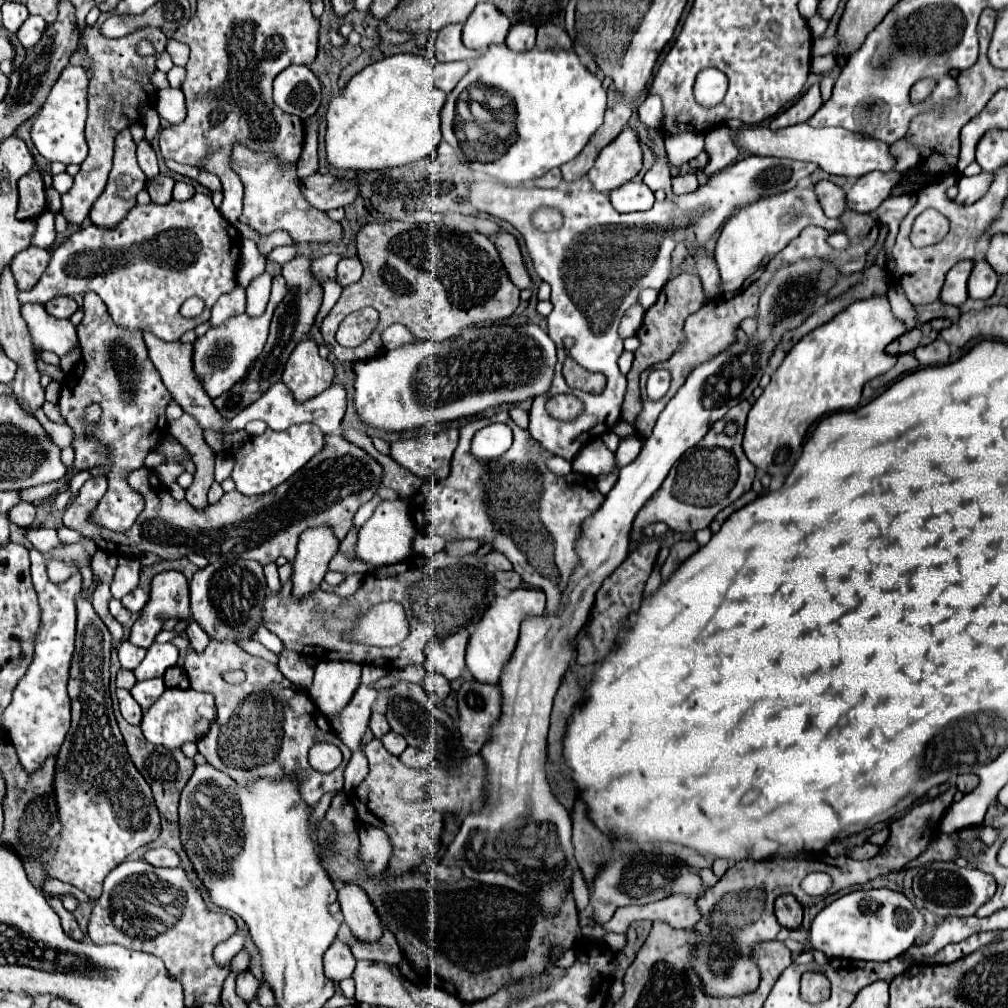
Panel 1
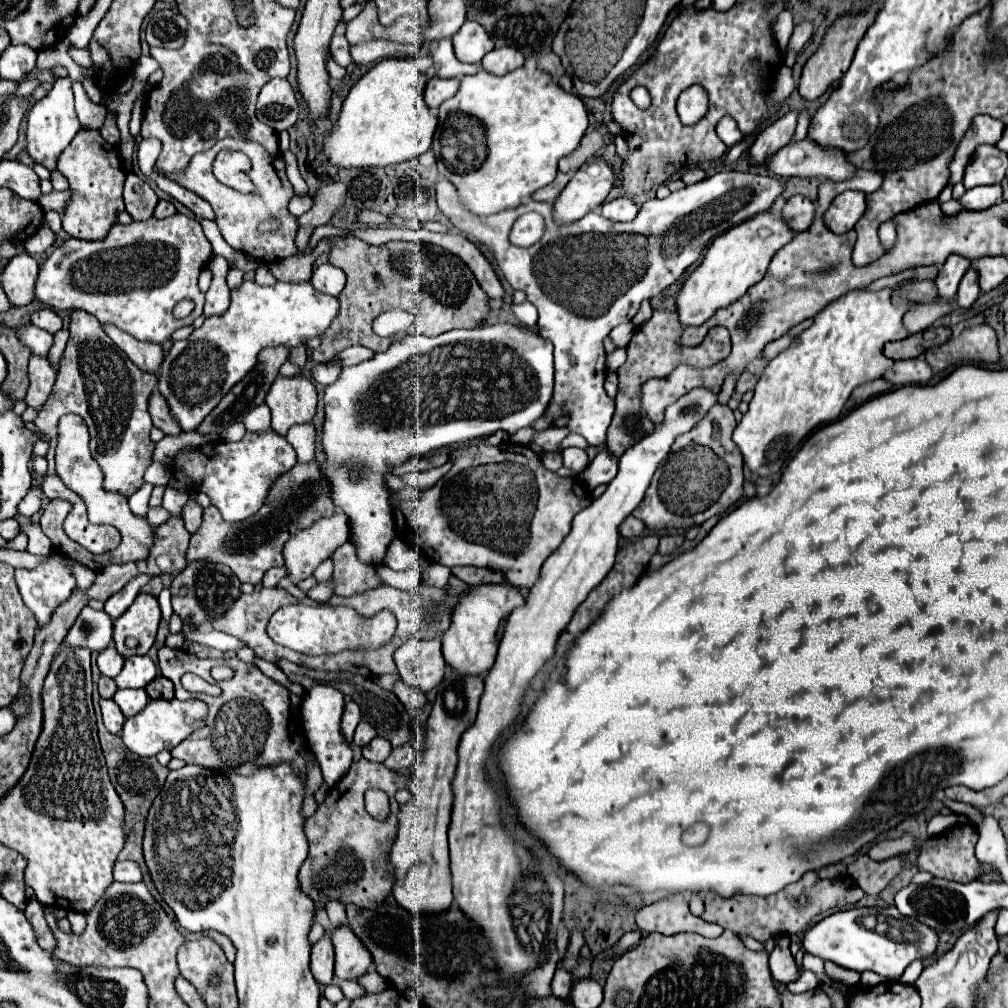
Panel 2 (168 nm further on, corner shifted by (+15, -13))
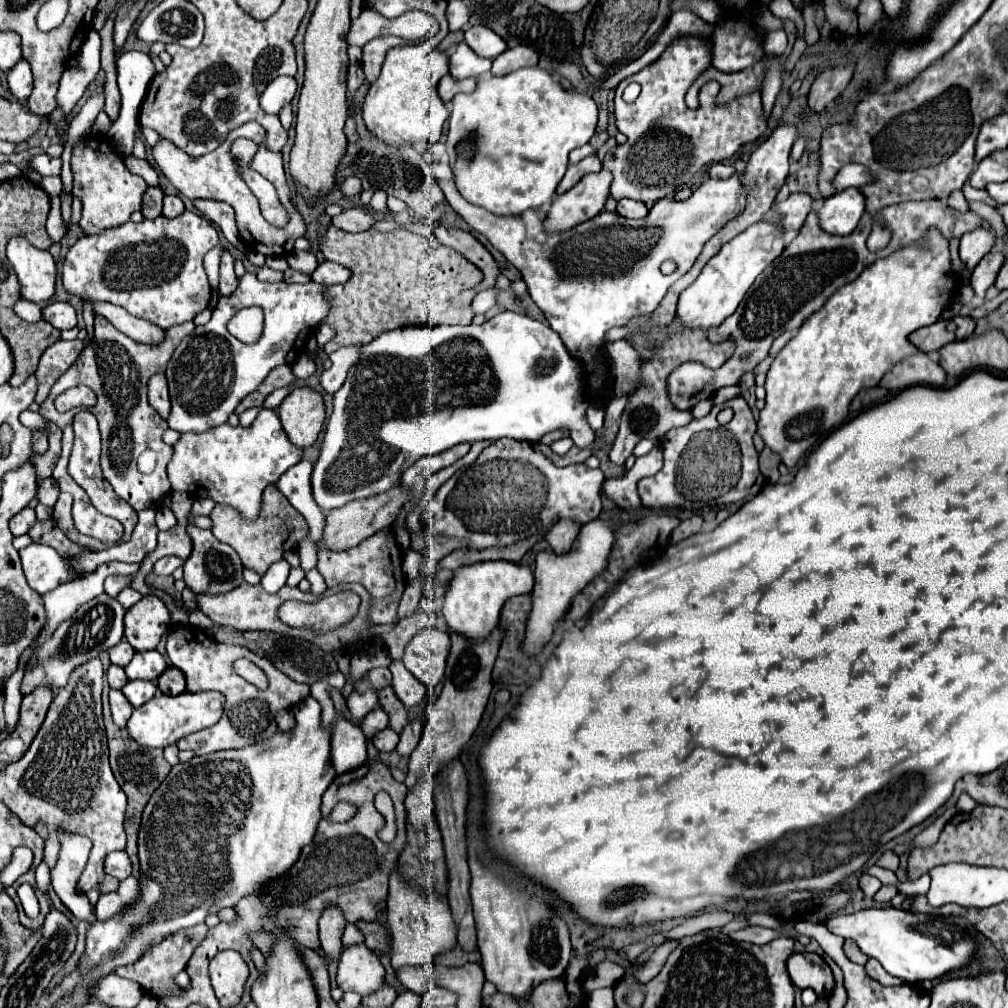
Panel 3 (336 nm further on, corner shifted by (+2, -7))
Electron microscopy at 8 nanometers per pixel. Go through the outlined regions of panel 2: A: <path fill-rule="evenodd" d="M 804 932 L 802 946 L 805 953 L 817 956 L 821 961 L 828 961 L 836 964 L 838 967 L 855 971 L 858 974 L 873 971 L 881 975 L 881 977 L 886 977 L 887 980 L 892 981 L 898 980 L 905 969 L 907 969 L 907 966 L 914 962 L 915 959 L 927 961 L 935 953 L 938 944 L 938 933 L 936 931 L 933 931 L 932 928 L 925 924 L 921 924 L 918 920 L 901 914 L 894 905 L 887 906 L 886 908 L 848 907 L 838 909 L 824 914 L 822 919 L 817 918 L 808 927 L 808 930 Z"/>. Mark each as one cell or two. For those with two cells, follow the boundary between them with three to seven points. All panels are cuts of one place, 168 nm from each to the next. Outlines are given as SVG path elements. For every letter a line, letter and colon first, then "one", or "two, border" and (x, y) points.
A: one

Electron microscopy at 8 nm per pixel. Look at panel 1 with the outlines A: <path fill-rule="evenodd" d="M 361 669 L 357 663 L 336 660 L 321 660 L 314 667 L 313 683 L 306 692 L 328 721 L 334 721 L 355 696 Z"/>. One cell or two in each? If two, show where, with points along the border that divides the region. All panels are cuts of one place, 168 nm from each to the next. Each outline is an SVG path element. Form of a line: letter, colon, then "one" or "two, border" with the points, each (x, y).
A: one

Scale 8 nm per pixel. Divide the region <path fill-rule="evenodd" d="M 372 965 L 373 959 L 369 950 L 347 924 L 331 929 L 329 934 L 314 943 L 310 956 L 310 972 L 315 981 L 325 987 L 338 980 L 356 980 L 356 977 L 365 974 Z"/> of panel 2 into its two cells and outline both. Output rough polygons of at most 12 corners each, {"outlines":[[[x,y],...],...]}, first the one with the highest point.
{"outlines":[[[347,924],[331,929],[335,982],[356,980],[373,965]],[[329,934],[313,944],[310,972],[319,984],[335,982]]]}

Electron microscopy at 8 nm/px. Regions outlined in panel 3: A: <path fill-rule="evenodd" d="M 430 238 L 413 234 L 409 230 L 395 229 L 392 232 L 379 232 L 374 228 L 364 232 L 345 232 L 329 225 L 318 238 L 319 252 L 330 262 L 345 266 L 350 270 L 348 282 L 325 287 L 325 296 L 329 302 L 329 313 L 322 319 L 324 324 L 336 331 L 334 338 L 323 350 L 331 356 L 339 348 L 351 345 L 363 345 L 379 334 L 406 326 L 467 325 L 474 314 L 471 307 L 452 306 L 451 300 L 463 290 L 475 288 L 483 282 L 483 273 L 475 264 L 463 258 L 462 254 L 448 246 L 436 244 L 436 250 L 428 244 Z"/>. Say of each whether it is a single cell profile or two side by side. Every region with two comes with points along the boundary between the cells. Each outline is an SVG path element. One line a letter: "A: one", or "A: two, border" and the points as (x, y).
A: one

